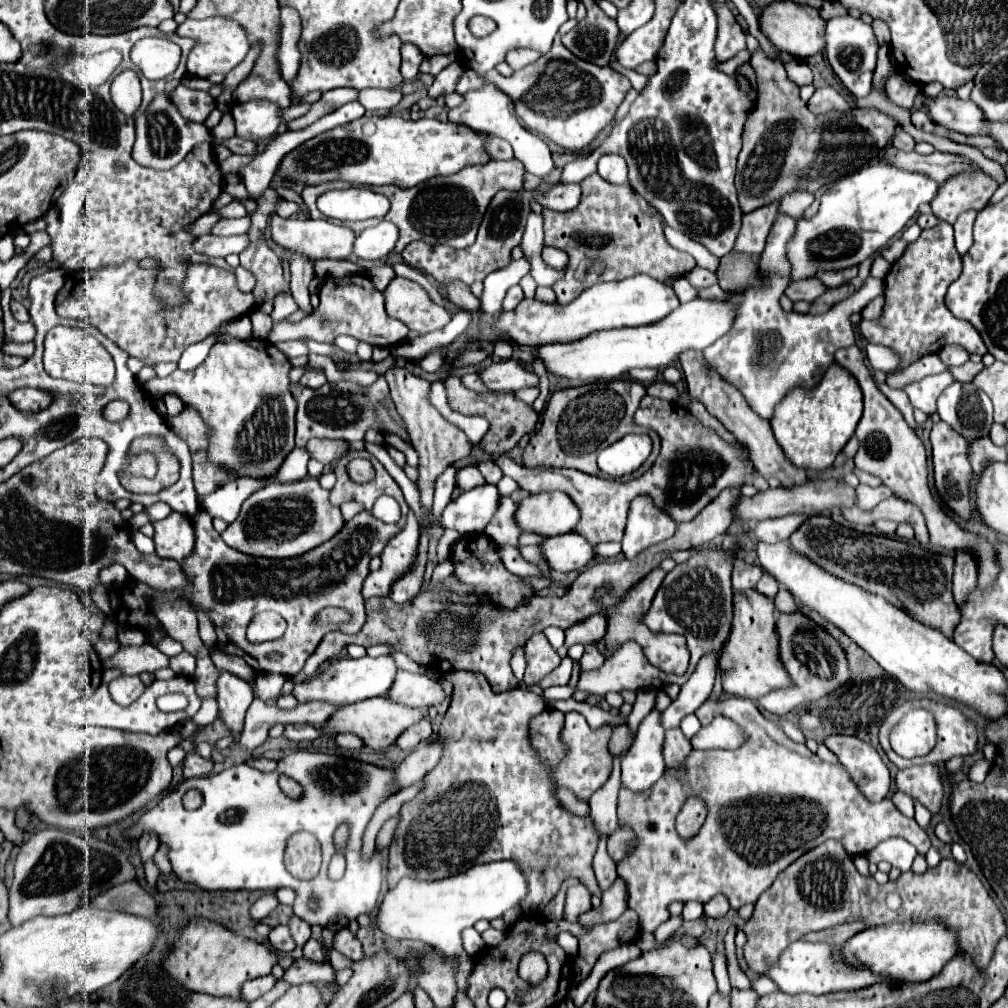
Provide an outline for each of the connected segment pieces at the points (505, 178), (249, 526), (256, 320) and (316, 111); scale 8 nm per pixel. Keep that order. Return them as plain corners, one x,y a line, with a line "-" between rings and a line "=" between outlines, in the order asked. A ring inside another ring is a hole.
489,160
487,164
475,164
463,168
455,176
435,176
413,188
399,186
375,186
373,192
385,194
391,202
389,212
383,220
399,228
399,240
393,248
393,254
403,252
403,248
413,240
423,240
427,244
447,244
451,248
467,248
475,242
477,228
483,220
483,214
491,198
499,190
521,190
525,168
519,160
=
303,478
293,484
271,484
241,506
241,514
221,534
223,542
243,554
259,558
299,558
311,548
325,544
343,528
341,510
329,504
329,490
323,490
315,478
=
251,312
251,322
253,322
253,336
255,338
269,338
269,332
273,330
273,320
271,320
271,316
267,316
267,314
261,314
261,312
=
335,88
335,90
329,90
329,92
325,92
317,102
311,104
311,108
309,108
307,114
303,114
303,116
297,118
297,120
291,120
291,122
287,124
287,128
289,128
289,130
305,128
307,124
313,124
313,122
319,120
321,116
325,116
325,114
329,114
329,112
337,110
339,106
343,106
343,104
347,104
347,102
353,102
353,100
357,100
357,90
351,90
351,88

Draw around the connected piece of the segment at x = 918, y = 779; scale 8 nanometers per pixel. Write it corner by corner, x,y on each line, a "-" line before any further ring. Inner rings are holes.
911,766
897,772
897,788
917,798
929,808
931,814
937,814
941,808
943,786
937,766

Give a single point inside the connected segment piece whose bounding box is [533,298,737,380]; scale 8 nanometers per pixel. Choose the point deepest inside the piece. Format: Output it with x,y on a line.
605,355

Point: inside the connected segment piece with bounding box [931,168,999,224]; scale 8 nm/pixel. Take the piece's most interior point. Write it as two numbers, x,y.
966,192

